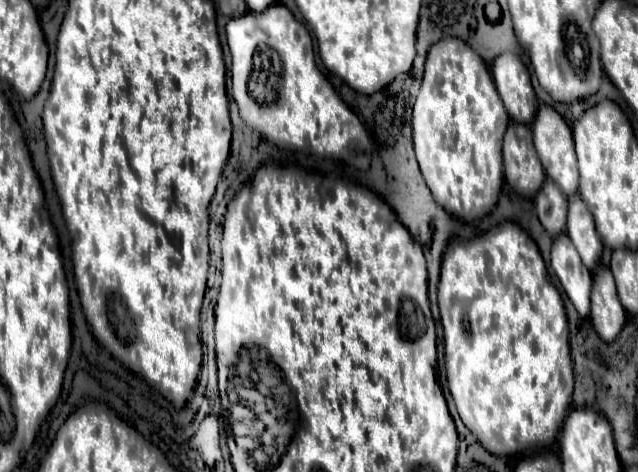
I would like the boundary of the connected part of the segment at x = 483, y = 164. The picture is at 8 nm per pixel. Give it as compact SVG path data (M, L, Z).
M443 38L429 48L411 124L417 162L437 204L441 204L449 214L465 222L473 222L475 218L489 214L503 186L501 142L509 126L509 116L503 108L503 102L499 100L499 92L495 92L495 84L491 80L487 64L465 40Z

